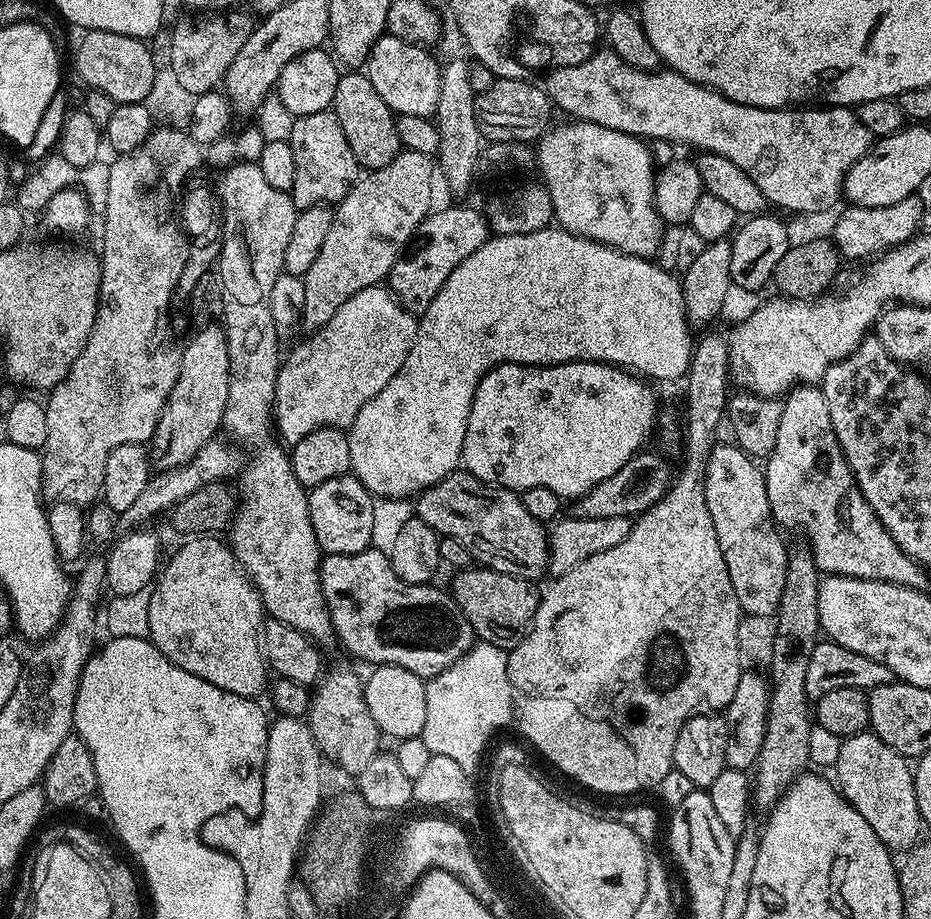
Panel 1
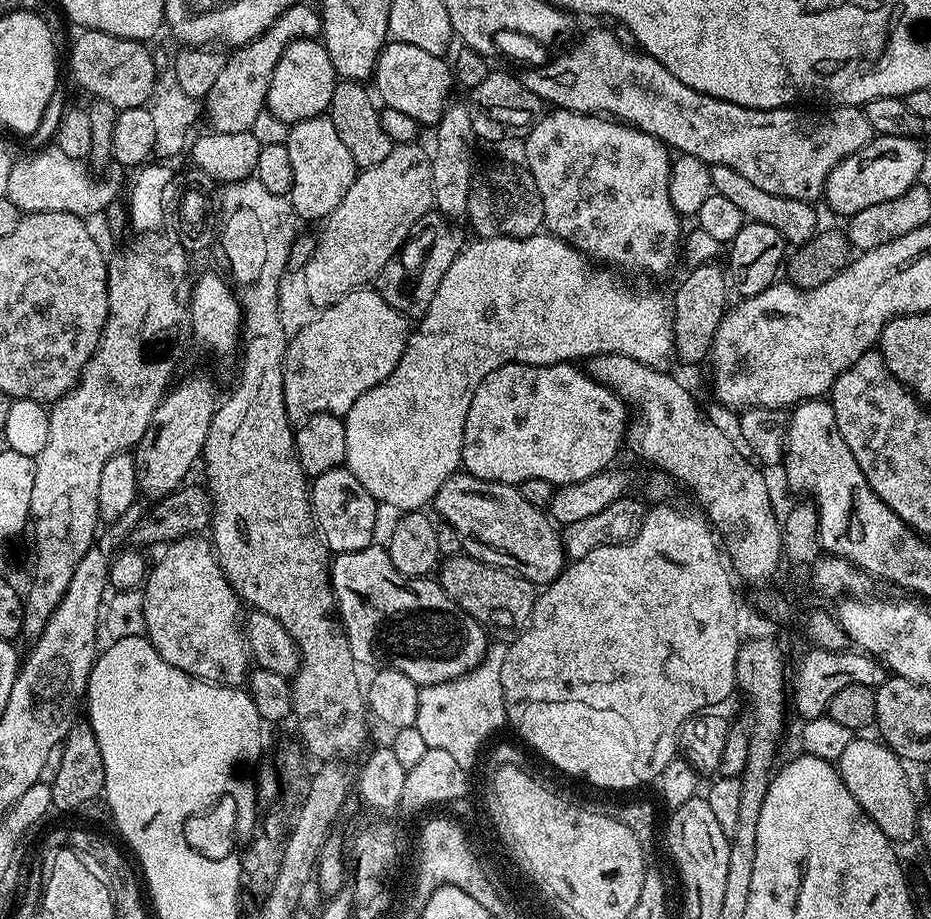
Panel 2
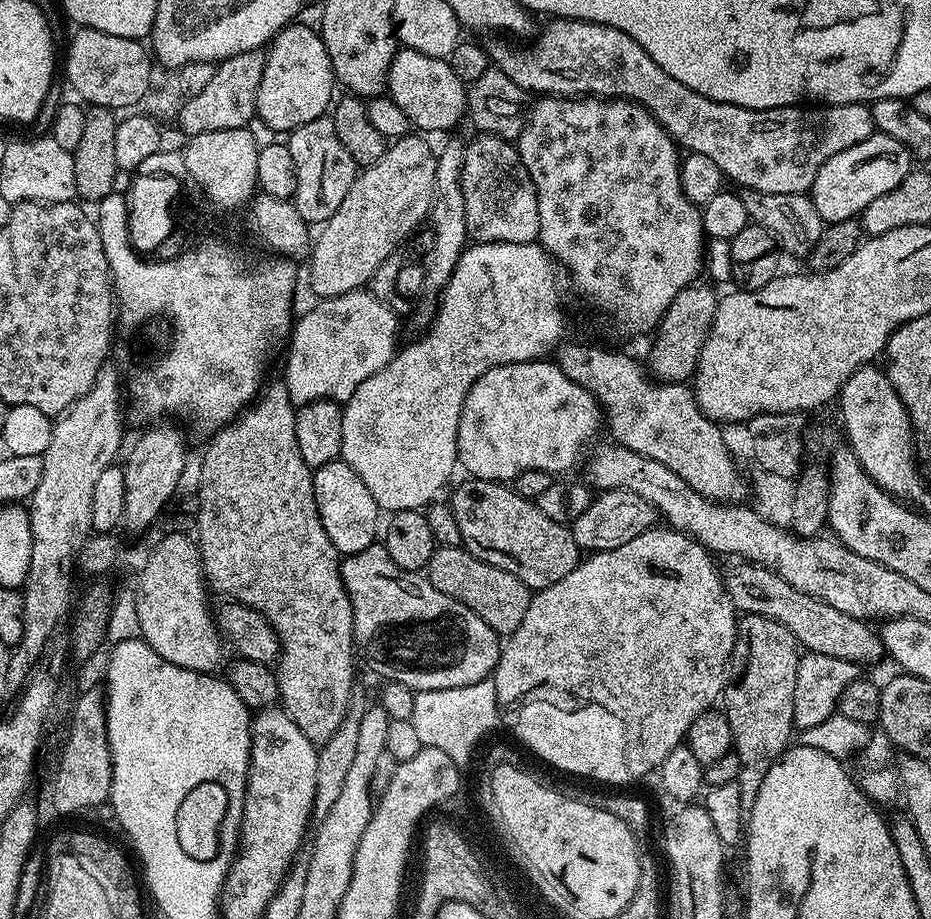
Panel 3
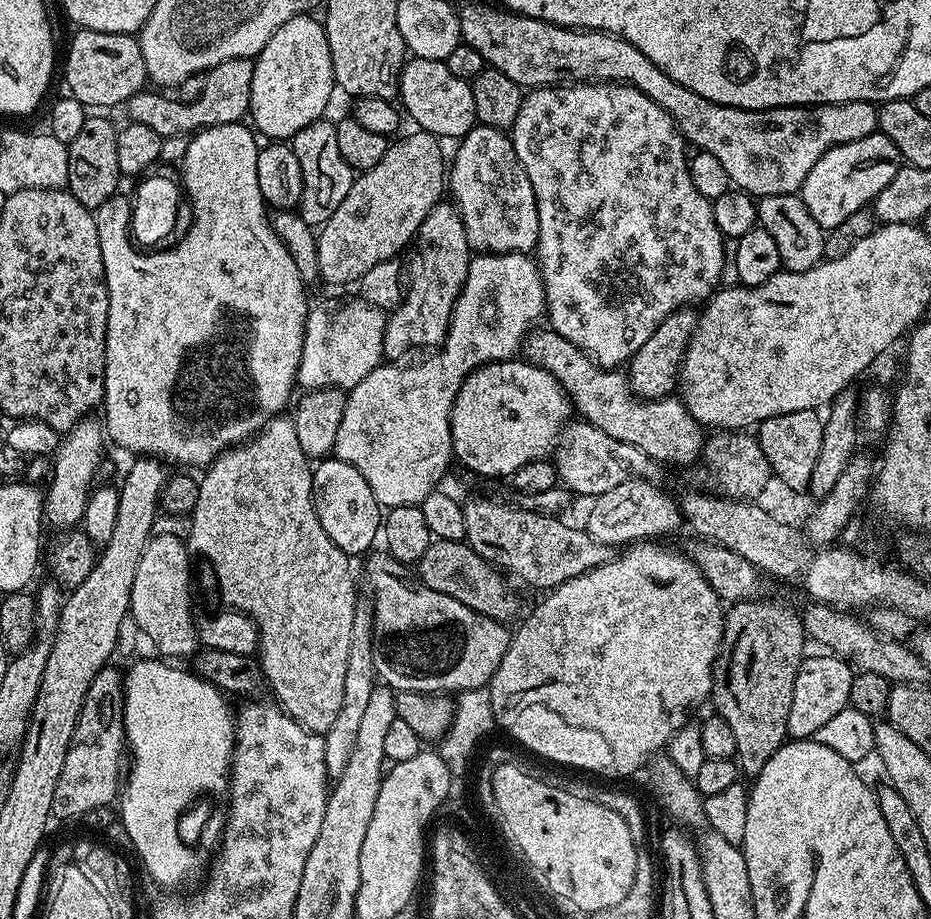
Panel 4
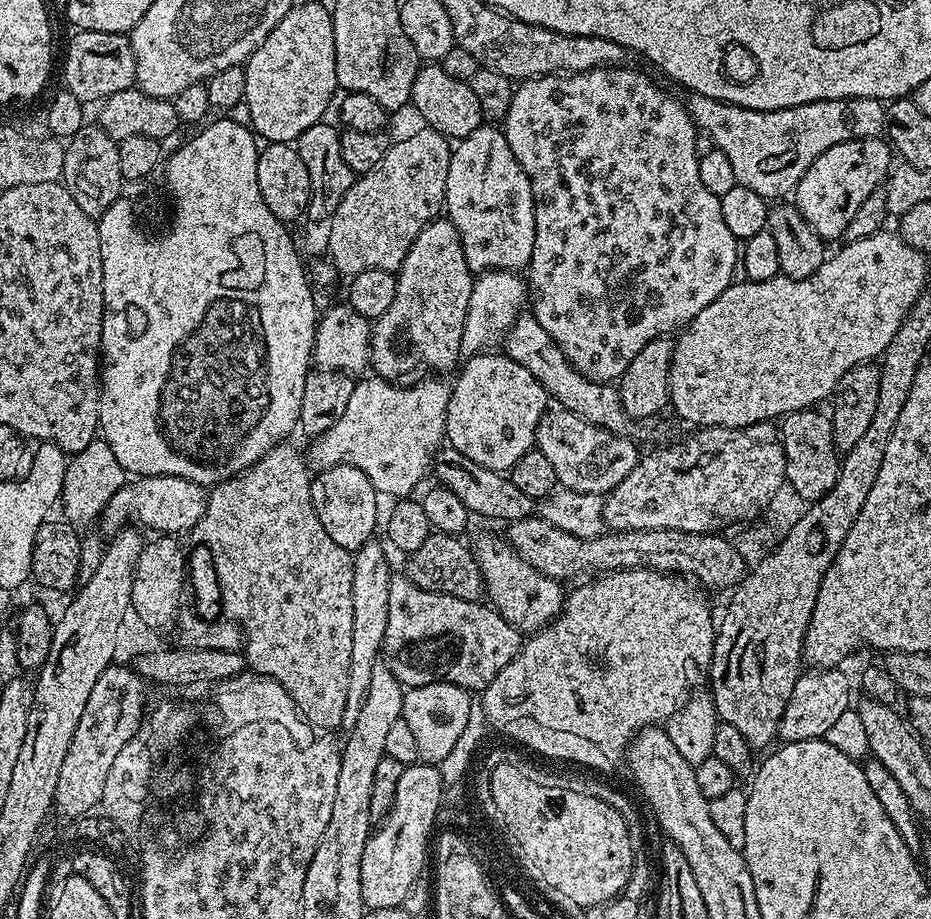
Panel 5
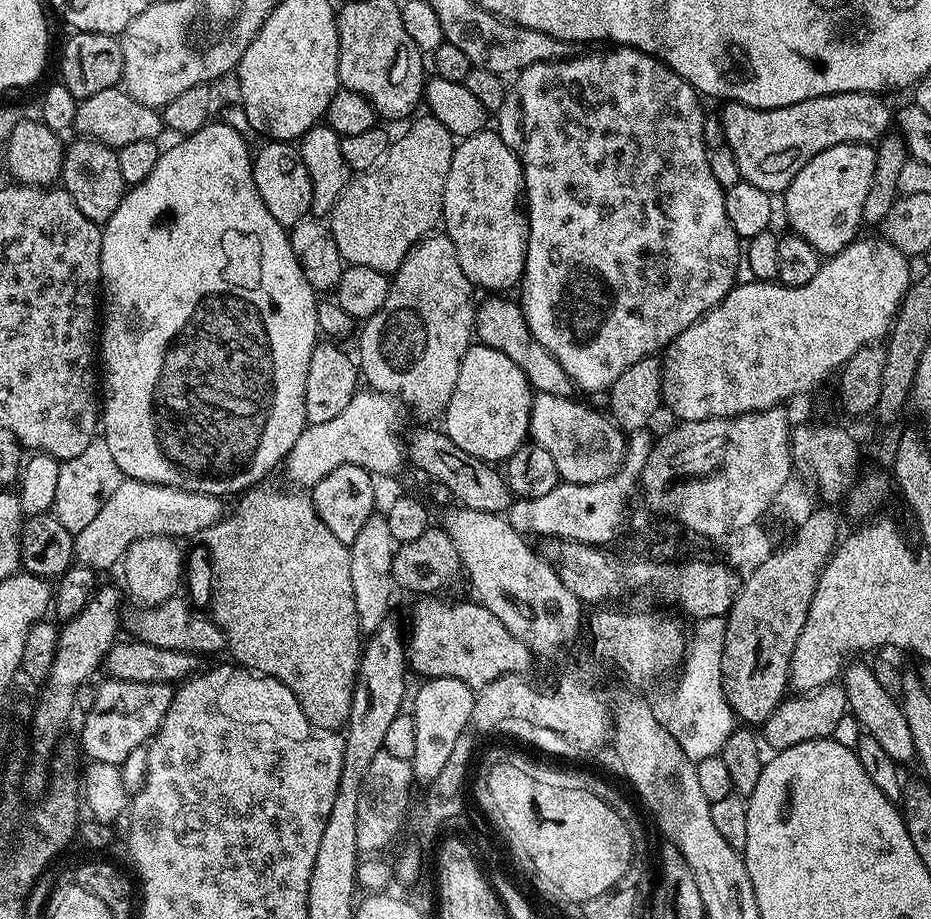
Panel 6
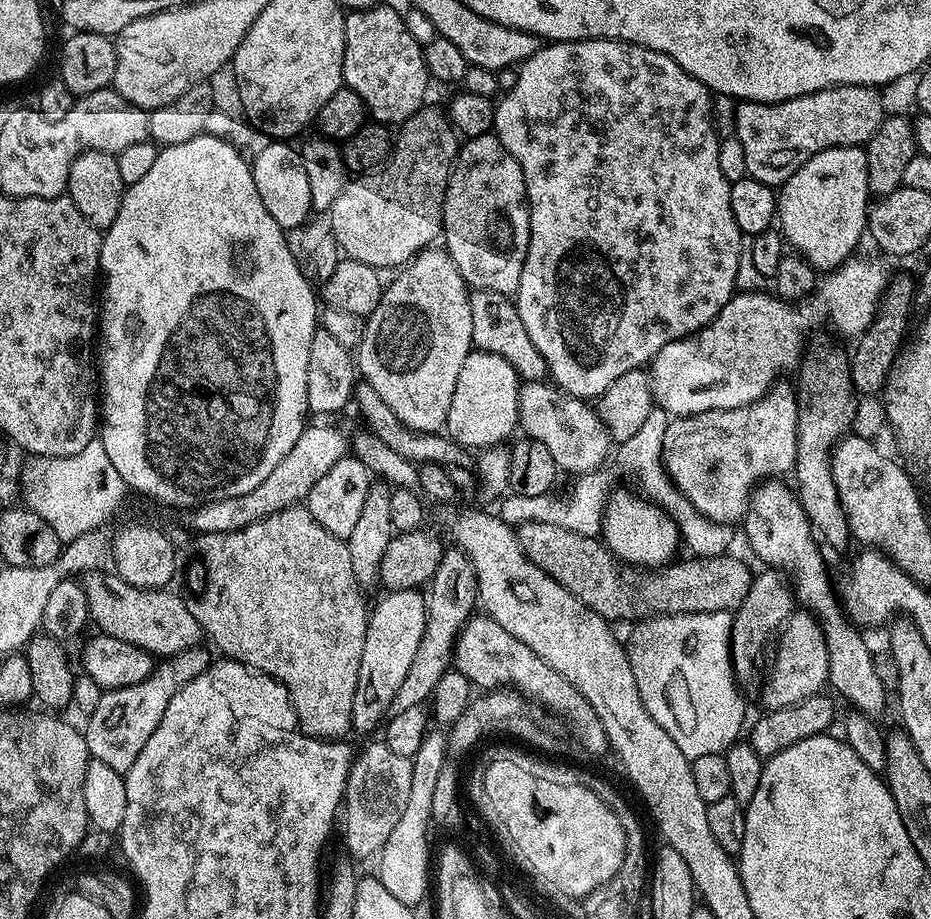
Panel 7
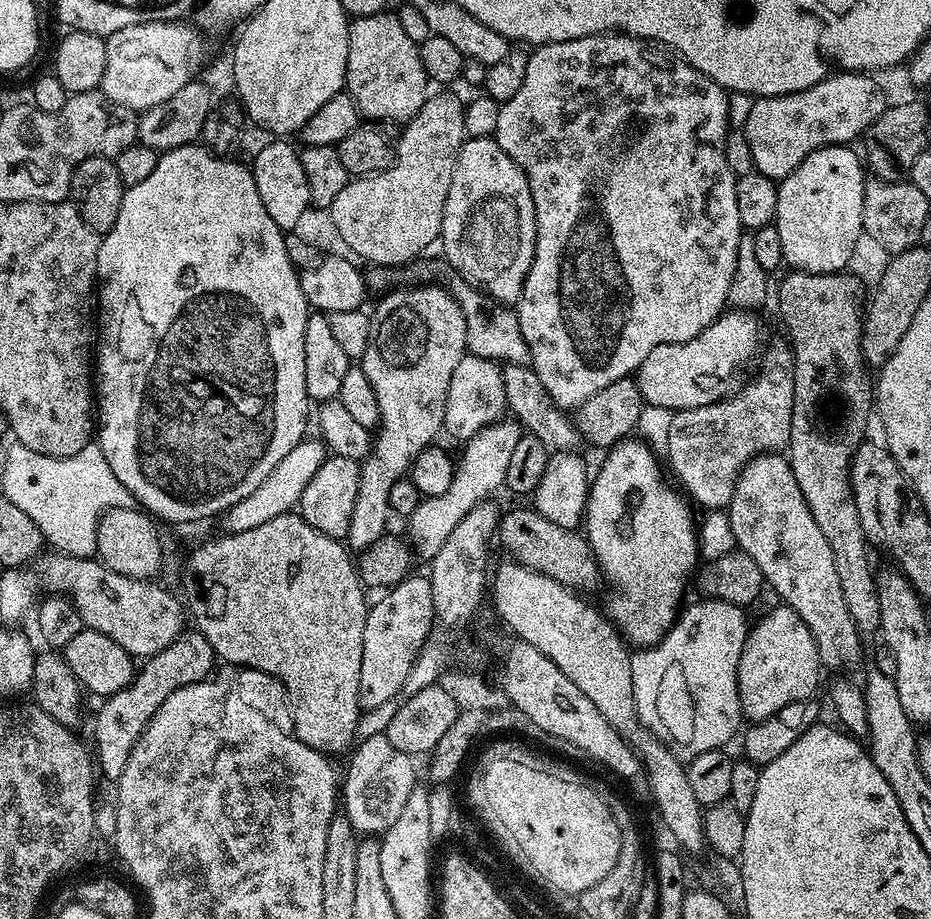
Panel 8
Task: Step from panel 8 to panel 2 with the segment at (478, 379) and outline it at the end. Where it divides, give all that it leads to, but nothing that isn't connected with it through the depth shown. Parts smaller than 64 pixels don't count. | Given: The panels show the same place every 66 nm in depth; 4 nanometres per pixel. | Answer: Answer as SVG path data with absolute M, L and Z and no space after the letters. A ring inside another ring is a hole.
M575 363L567 364L507 364L482 378L482 386L474 390L474 402L470 402L470 414L466 414L466 430L462 438L462 468L463 471L490 482L499 484L519 485L530 478L546 478L546 482L554 485L573 484L582 482L594 474L603 472L613 467L616 455L626 444L626 433L630 423L630 412L623 400L606 386L602 386L598 381L592 380L587 371L580 372Z

